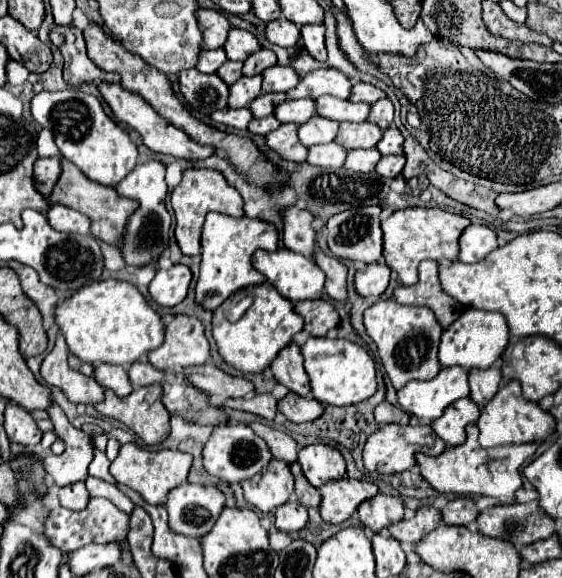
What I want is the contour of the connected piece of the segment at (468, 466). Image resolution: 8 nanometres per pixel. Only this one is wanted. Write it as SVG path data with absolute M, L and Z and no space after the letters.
M475 423L467 425L467 439L465 443L457 447L445 449L439 457L429 457L423 453L417 453L417 465L425 481L441 491L441 493L463 493L463 495L489 495L497 497L501 503L515 503L515 491L523 485L521 481L521 465L527 457L531 457L537 451L539 443L525 443L525 445L503 445L503 447L491 447L483 449L477 443L477 427Z

